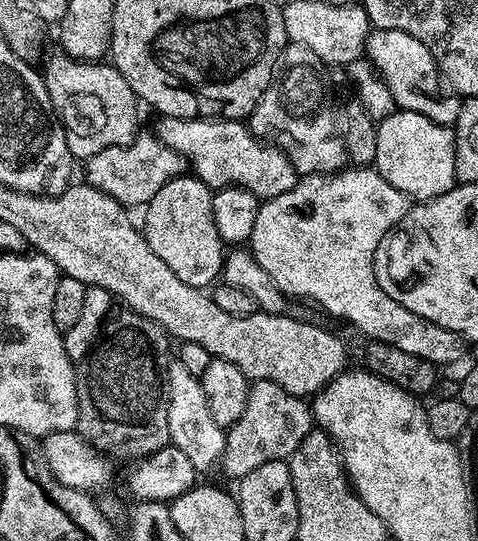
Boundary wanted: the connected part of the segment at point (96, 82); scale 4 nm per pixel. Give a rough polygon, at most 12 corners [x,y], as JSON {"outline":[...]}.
{"outline":[[60,50],[47,94],[74,158],[137,137],[137,95],[112,63]]}

